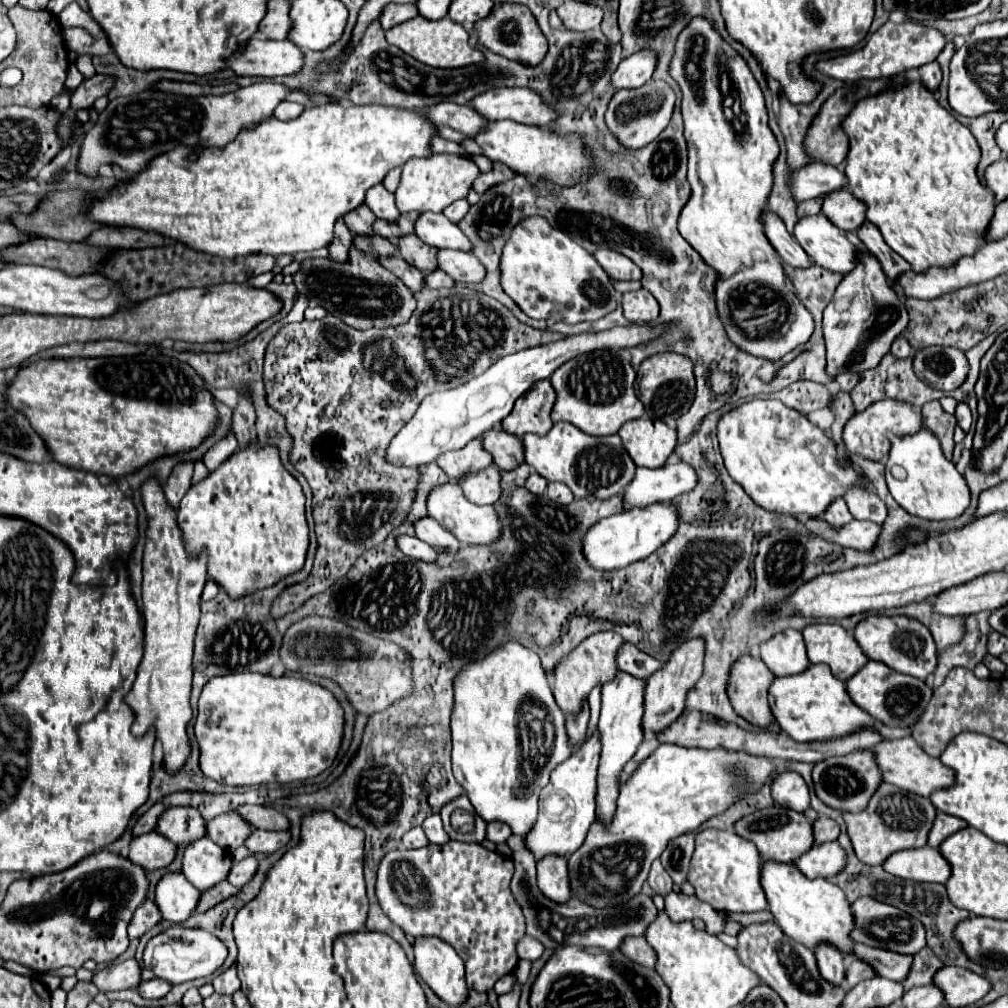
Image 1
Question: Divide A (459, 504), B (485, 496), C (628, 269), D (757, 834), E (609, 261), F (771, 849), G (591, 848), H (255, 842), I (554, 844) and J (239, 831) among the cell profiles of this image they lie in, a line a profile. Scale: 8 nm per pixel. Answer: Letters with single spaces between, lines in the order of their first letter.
A
B
C E
D F
G
H
I
J

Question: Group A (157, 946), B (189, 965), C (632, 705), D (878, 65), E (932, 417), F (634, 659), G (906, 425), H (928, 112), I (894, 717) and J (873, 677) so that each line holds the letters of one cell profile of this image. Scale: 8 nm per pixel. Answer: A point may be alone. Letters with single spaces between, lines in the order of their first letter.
A B
C
D
E
F
G
H
I J

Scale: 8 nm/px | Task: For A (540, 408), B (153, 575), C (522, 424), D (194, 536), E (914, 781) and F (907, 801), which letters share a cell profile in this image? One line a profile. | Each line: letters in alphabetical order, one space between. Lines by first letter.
A C
B
D
E
F

